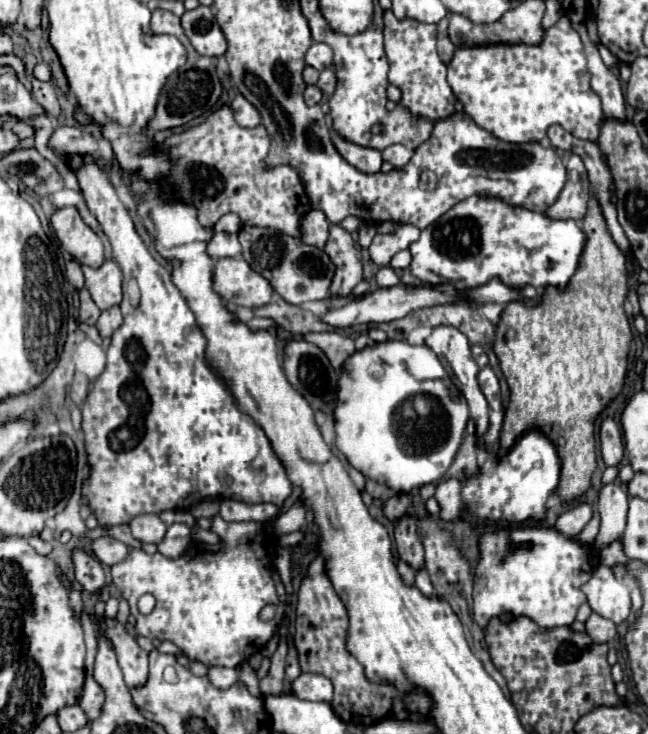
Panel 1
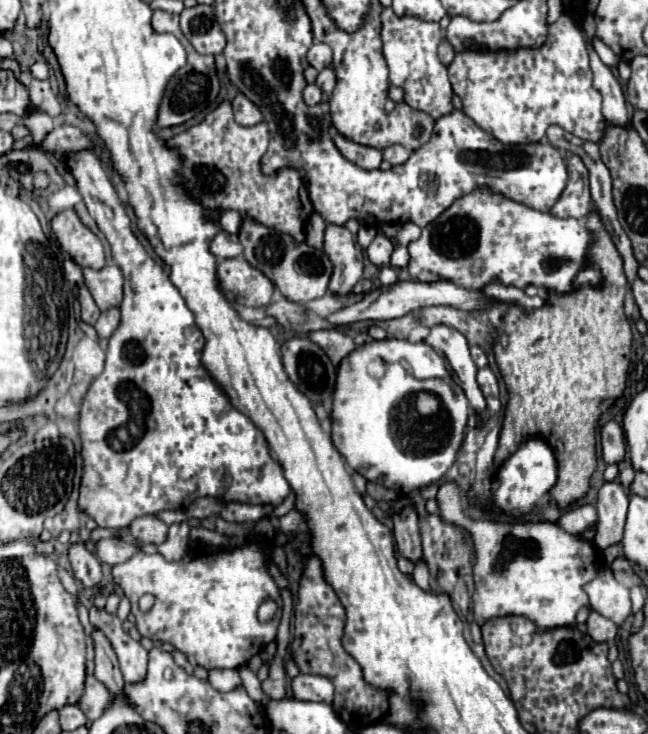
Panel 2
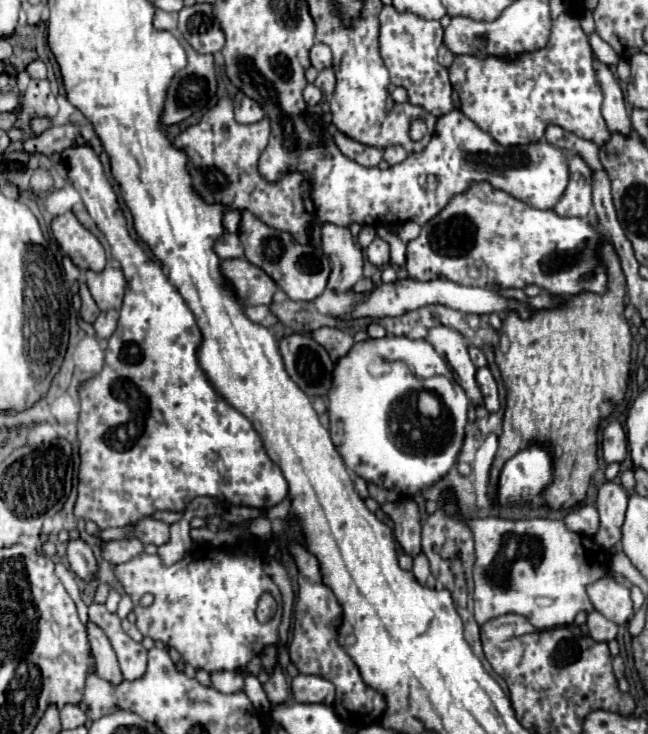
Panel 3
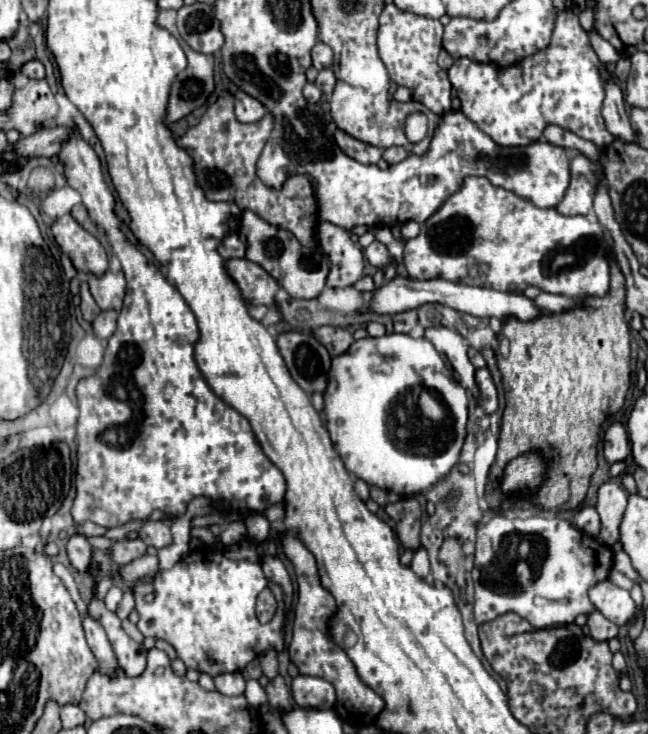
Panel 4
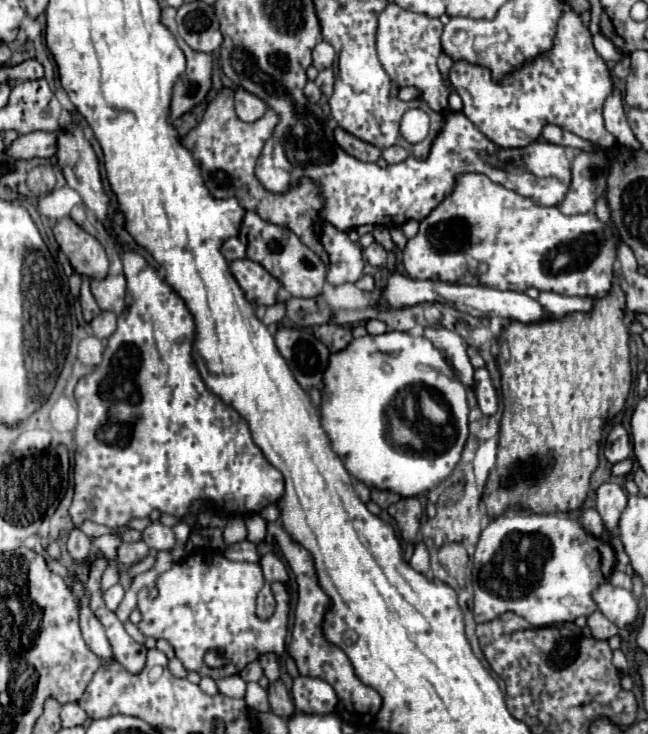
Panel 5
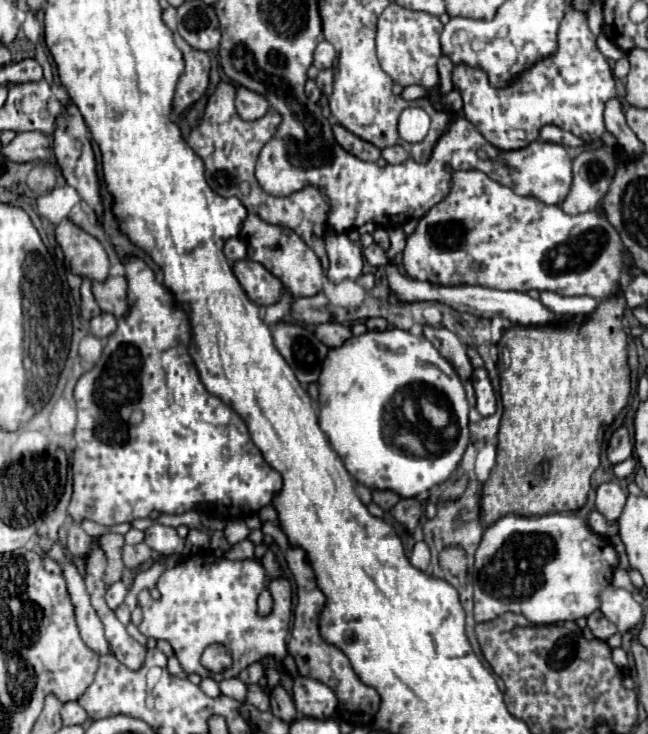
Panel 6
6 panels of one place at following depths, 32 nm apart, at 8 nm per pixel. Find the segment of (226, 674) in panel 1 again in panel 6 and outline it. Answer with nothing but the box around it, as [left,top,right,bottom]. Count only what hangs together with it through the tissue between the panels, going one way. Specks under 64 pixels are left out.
[220,678,248,702]

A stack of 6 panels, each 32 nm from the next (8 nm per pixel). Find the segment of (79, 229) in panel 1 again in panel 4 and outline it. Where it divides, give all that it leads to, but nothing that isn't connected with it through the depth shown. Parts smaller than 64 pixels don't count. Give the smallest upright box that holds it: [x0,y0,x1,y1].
[52,214,108,276]

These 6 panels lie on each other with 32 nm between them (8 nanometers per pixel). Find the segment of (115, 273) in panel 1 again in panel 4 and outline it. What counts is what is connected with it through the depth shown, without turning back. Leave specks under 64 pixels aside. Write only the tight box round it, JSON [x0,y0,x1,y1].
[88,270,126,312]

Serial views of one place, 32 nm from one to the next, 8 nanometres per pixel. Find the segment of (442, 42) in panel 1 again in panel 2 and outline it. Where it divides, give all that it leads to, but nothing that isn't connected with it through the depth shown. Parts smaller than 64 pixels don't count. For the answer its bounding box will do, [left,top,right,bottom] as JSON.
[438,40,454,66]

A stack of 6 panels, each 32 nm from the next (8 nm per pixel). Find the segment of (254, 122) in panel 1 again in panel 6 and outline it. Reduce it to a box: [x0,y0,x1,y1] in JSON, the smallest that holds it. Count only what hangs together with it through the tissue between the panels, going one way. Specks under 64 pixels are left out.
[236,88,270,120]

